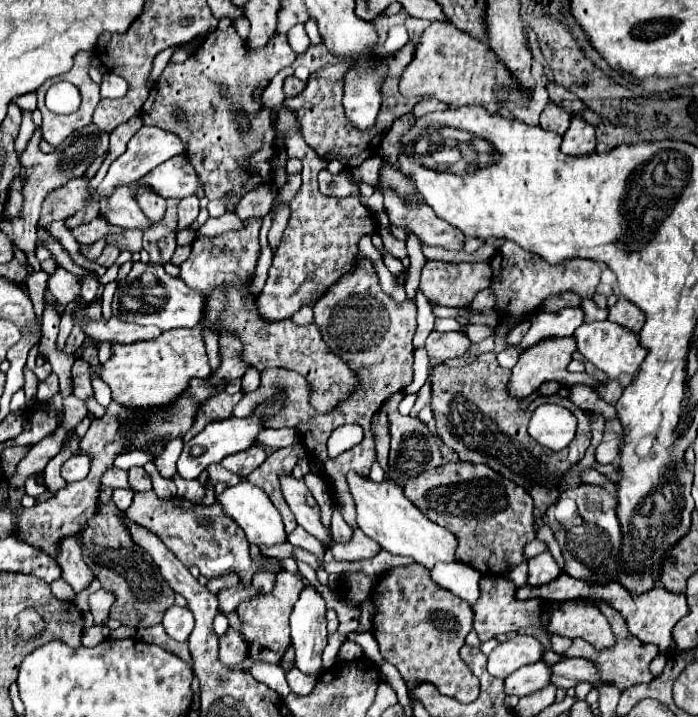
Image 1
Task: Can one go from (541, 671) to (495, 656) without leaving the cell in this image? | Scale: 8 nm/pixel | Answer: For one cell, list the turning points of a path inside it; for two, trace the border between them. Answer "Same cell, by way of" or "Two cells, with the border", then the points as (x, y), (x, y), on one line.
Two cells, with the border (504, 680), (513, 674), (515, 670), (543, 660)

